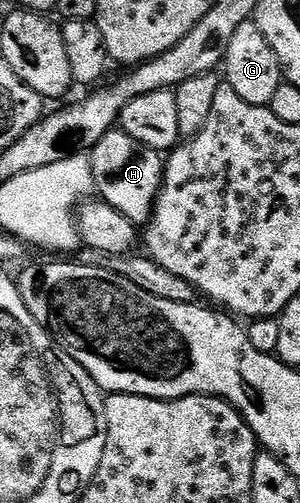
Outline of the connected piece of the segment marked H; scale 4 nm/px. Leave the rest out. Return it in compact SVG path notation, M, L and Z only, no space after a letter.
M117 127L102 135L102 139L90 151L90 160L92 183L99 200L114 207L114 211L122 211L122 215L126 215L126 219L130 219L133 225L147 225L152 218L156 196L160 194L160 185L164 181L165 158L161 150L146 147L138 143L138 139L130 139L130 135Z

